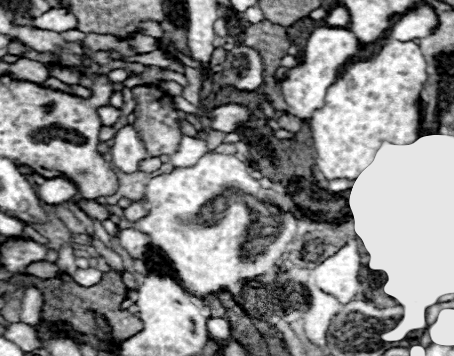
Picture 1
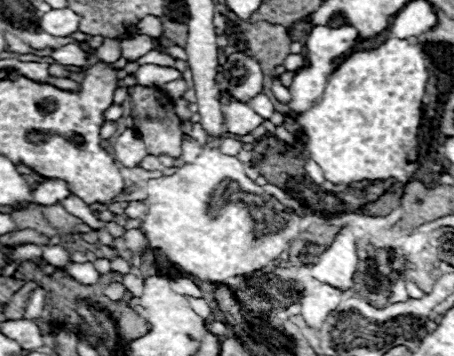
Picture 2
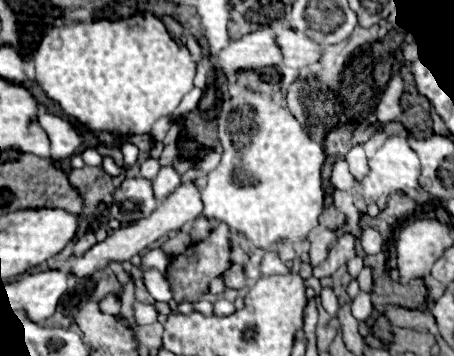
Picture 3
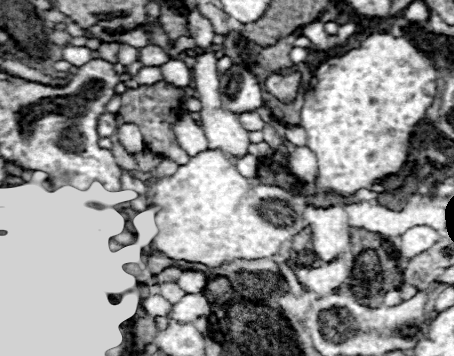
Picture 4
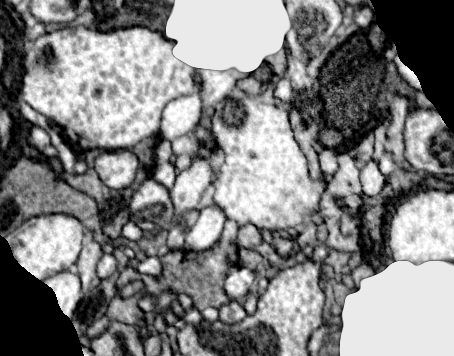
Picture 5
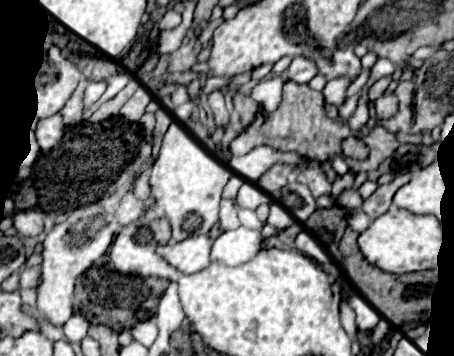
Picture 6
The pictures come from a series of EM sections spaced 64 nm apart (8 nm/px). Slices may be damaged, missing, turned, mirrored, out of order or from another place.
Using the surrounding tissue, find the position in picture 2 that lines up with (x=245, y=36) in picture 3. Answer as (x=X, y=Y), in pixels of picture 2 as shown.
(x=352, y=247)

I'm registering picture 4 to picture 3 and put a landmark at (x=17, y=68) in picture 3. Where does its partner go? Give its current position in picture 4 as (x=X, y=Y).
(x=407, y=23)

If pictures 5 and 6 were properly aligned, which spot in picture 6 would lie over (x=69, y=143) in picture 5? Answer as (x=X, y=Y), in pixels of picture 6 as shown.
(x=342, y=292)

